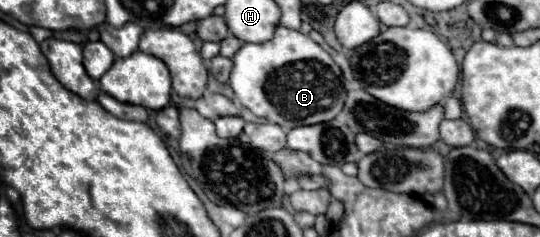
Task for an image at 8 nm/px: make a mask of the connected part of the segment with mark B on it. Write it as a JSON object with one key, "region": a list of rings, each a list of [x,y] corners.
{"region":[[[277,26],[269,42],[243,44],[233,56],[233,64],[229,84],[243,106],[285,130],[333,120],[343,110],[345,94],[339,66],[325,48],[299,30]]]}

